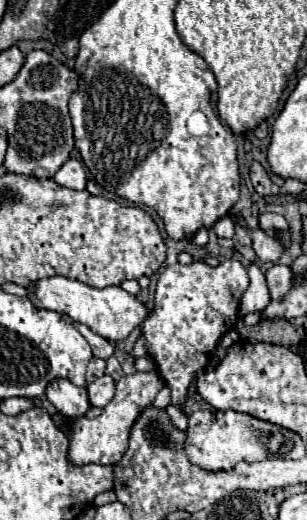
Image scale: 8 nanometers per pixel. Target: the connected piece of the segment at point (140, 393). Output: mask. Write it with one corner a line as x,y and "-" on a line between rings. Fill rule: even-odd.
134,373
128,377
120,377
116,381
116,395
114,399
102,409
102,415
96,419
78,419
70,433
70,451
68,459
74,465
88,465
88,463
102,463
102,465
114,465
122,459
122,455
128,449
128,437
134,421
138,415
152,405
156,393
164,387
160,377
156,373

